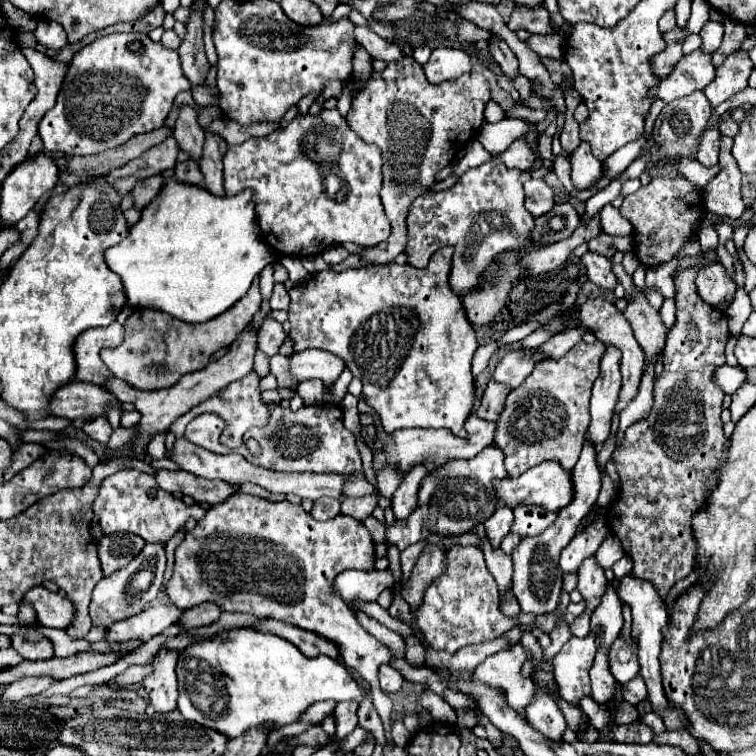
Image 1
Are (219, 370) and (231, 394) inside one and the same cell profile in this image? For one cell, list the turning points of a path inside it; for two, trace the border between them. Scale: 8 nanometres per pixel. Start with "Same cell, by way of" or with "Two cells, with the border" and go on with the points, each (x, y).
Two cells, with the border (182, 417), (190, 409), (209, 399), (216, 391), (220, 391), (220, 389), (238, 379), (243, 379), (253, 369)

